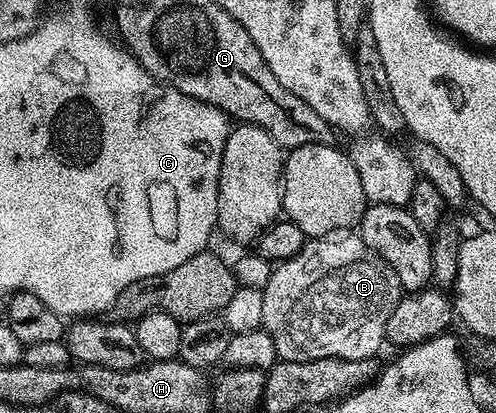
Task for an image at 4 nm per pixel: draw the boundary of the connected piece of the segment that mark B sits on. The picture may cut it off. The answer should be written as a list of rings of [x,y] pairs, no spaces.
[[[354,230],[334,231],[328,235],[316,235],[308,238],[307,244],[297,253],[297,257],[287,259],[278,264],[272,270],[269,281],[263,289],[265,297],[265,317],[263,318],[262,330],[273,337],[273,345],[277,345],[277,353],[280,359],[285,361],[317,361],[318,359],[373,359],[380,353],[379,350],[385,347],[387,337],[387,326],[389,325],[389,316],[393,309],[397,309],[399,300],[403,298],[405,292],[397,273],[387,262],[379,255],[378,251],[369,249],[365,241]]]

